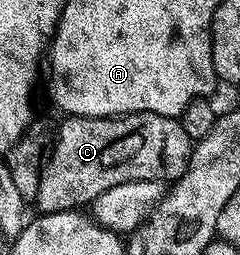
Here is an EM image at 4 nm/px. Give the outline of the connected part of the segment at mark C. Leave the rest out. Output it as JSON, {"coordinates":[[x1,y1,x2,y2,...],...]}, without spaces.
{"coordinates":[[136,111,130,115,114,115,108,119,88,119,82,115,62,118,60,127,56,128,51,150,44,160,37,197,36,209,40,214,50,215,60,211,76,211,92,204,99,193,107,193,111,185,127,181,176,181,189,164,191,141,183,129,180,118,159,113]]}

